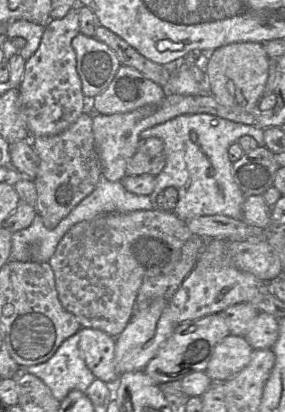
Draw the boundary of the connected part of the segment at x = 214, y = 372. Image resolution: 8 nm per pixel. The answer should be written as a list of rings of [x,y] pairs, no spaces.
[[[230,334],[216,344],[205,373],[213,382],[224,383],[248,365],[252,352],[244,337]]]

